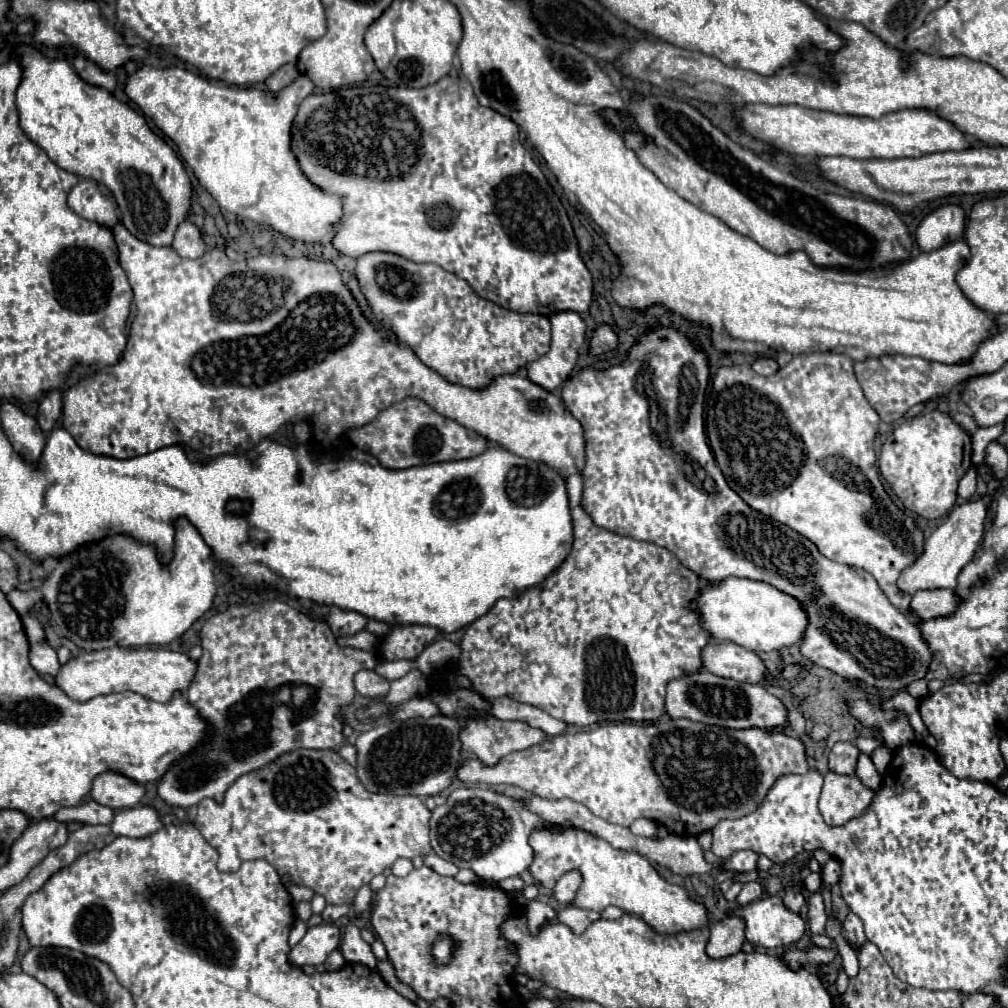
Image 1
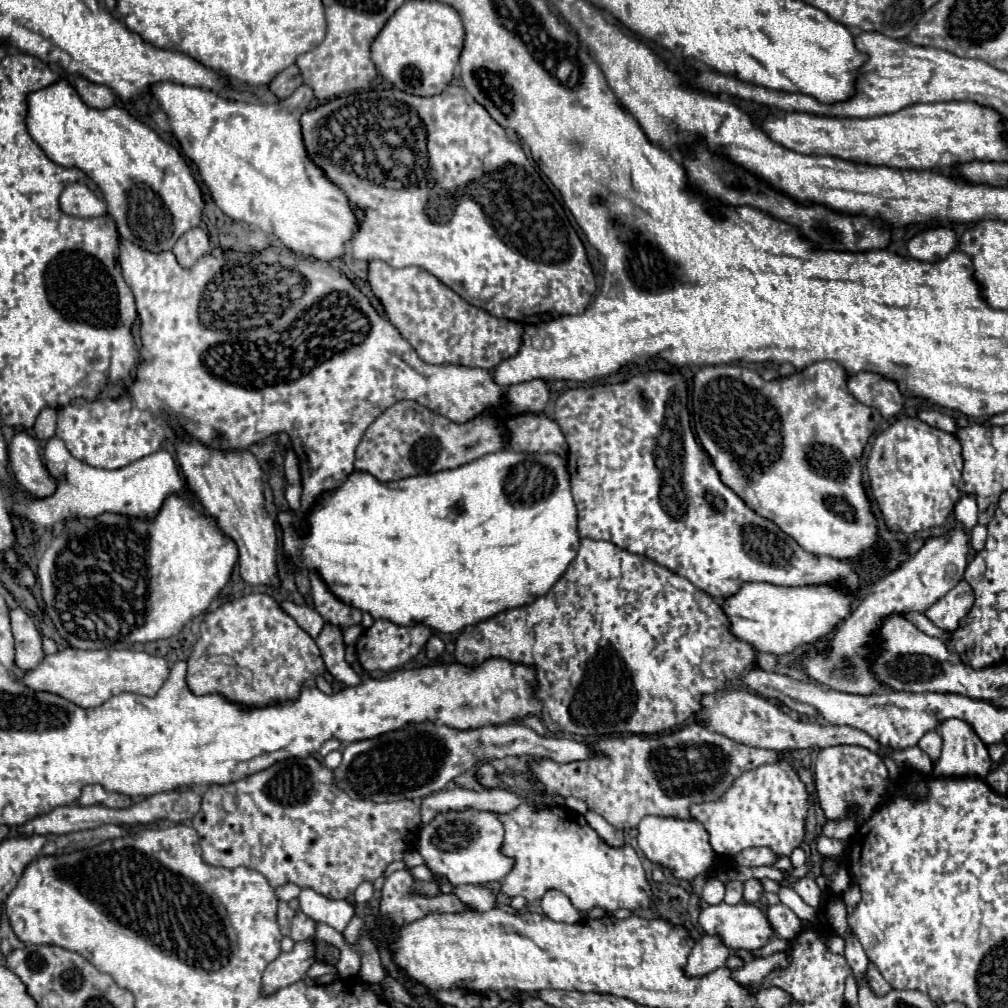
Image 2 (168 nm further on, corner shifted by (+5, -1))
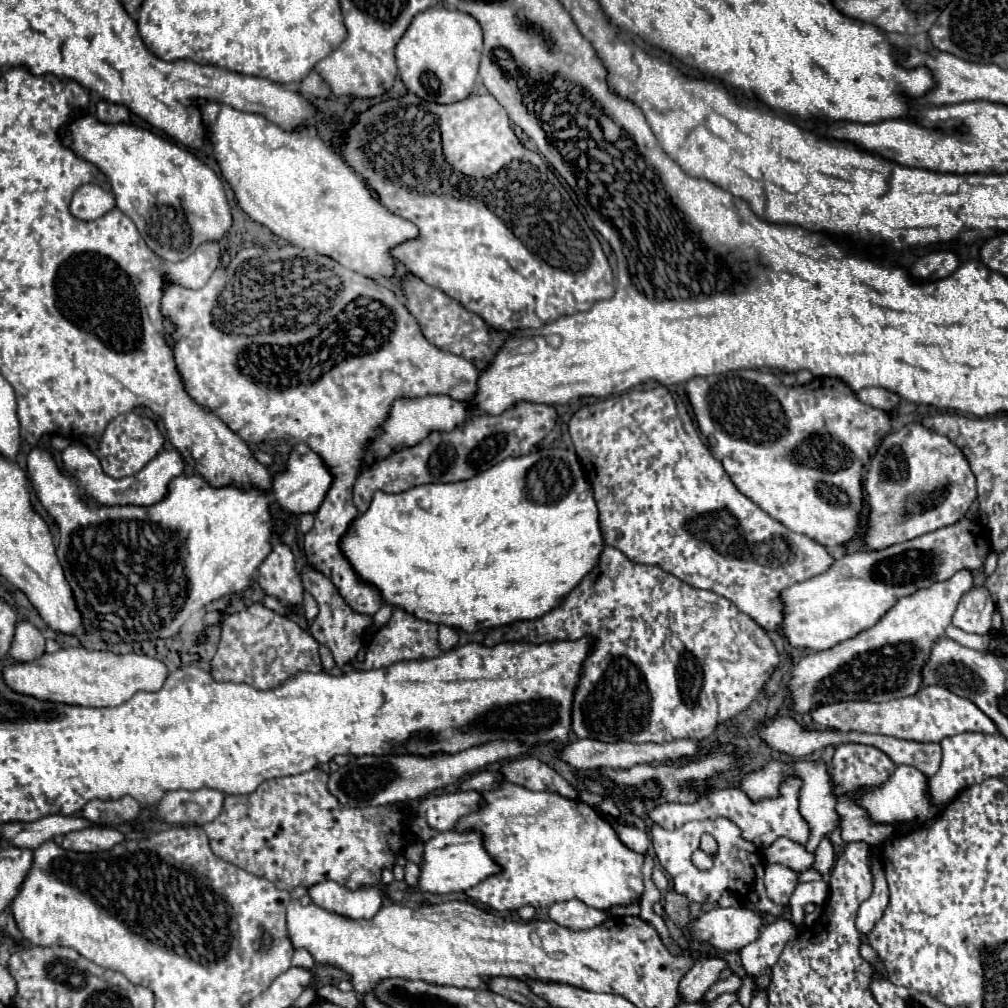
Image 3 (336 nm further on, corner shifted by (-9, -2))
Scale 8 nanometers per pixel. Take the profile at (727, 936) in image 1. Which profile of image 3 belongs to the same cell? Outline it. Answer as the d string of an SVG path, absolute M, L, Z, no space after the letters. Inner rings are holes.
M706 957L694 963L694 967L680 981L680 995L688 1003L696 1003L704 997L708 987L712 987L728 963L720 957Z

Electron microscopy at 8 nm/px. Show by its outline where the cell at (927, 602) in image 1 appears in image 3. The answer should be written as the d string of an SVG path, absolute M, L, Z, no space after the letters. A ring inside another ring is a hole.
M972 587L966 591L956 607L952 617L952 625L966 631L966 633L988 633L992 627L992 613L994 603L990 591L986 587Z

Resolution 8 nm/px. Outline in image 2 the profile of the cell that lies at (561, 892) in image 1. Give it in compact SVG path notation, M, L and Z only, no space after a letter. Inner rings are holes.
M548 890L544 896L542 896L542 902L540 902L544 914L554 920L554 922L564 922L564 924L574 924L574 922L580 922L582 920L582 914L580 910L576 910L572 906L572 902L558 890Z

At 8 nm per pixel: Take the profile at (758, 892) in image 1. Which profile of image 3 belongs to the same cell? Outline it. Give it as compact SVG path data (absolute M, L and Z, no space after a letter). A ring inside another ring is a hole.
M766 865L766 893L776 905L786 905L794 887L796 887L796 871L784 867L784 865Z

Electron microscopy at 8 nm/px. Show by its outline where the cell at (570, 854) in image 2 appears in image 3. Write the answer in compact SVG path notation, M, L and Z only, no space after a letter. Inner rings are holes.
M504 783L502 787L494 791L482 793L482 797L486 805L480 811L462 817L456 823L456 829L482 831L484 847L496 859L502 871L498 875L484 879L476 887L472 887L468 891L472 899L496 911L520 909L522 905L532 905L538 909L538 907L550 907L556 901L568 901L568 899L580 899L588 907L606 911L616 905L630 905L634 901L640 901L644 893L644 885L642 885L644 855L630 851L618 839L612 825L602 815L598 815L590 805L582 803L580 799L566 799L550 791L536 793L514 783Z

